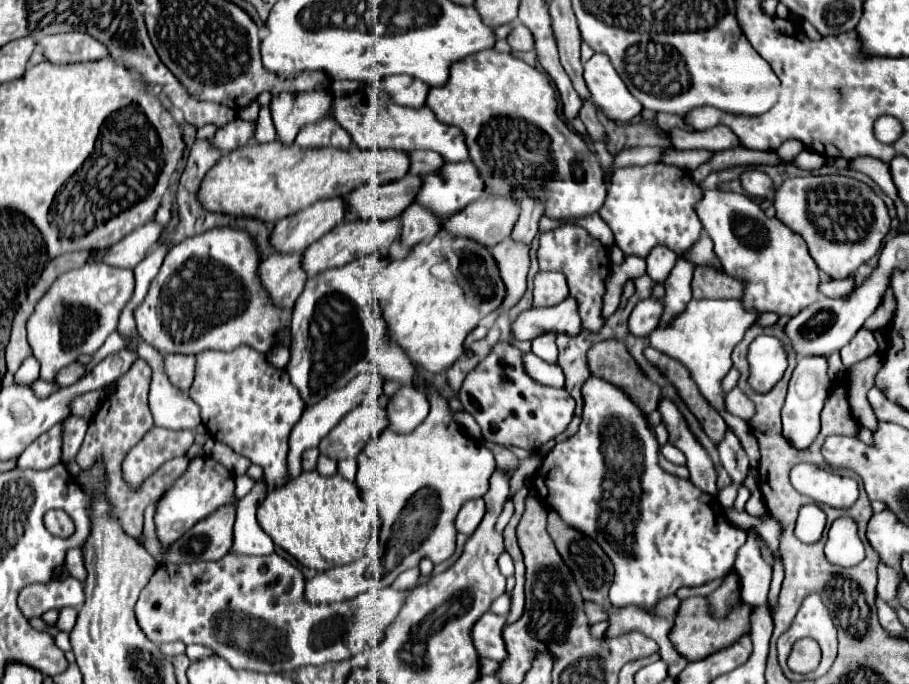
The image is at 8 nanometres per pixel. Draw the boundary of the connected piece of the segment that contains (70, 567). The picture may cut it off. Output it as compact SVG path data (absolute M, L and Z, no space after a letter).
M71 549L67 552L64 566L69 575L83 582L86 579L84 559L80 549Z

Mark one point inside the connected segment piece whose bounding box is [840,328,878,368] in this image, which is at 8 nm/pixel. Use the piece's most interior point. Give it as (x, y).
(863, 344)

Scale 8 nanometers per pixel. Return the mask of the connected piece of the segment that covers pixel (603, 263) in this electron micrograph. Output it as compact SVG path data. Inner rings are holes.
M560 224L554 230L540 232L538 250L536 250L540 272L562 272L566 276L570 296L578 302L578 314L582 318L582 328L588 332L600 332L604 326L604 294L606 294L606 276L610 274L610 258L608 248L592 238L578 224Z

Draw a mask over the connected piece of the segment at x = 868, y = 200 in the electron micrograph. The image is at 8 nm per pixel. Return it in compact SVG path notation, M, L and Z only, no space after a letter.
M838 174L786 180L776 190L774 208L776 208L776 218L788 224L792 230L796 230L804 238L804 242L808 244L810 256L816 260L818 268L826 272L830 278L846 278L848 274L856 272L860 264L868 262L882 248L882 240L890 230L890 216L882 198L878 198L868 184L858 182L854 178L838 176Z

